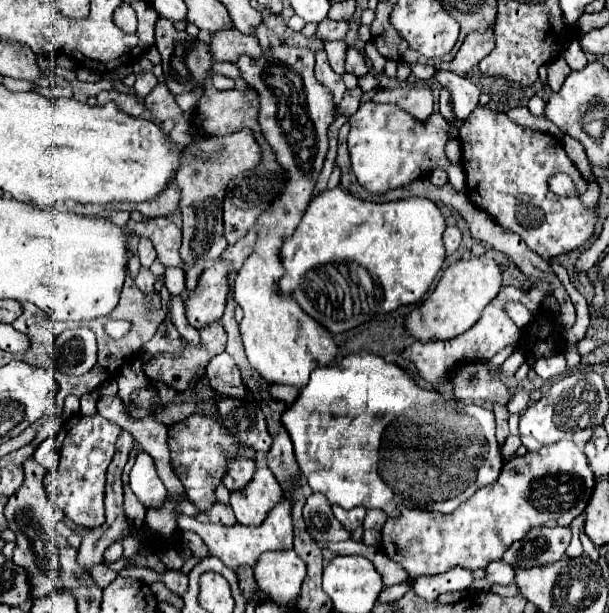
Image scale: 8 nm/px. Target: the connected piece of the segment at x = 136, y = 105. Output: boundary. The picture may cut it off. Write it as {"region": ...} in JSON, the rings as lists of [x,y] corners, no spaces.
{"region":[[[112,90],[112,92],[100,92],[96,96],[96,100],[98,100],[98,104],[106,104],[106,102],[114,100],[116,106],[122,112],[126,112],[128,116],[132,116],[132,118],[138,118],[144,112],[144,106],[142,106],[142,102],[138,98],[128,96],[128,94],[122,94],[122,92],[116,92],[116,90]]]}

